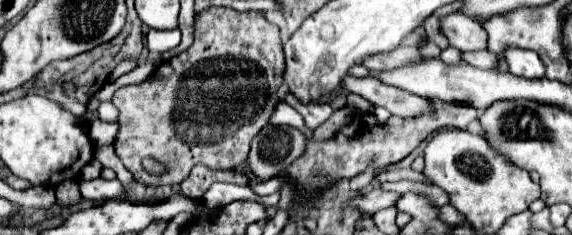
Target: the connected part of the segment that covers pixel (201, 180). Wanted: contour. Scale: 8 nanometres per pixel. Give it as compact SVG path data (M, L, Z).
M197 164L193 168L193 172L189 174L187 180L181 182L181 192L189 198L195 198L195 200L201 200L203 194L209 190L209 186L213 182L229 182L229 184L237 184L237 176L233 170L229 172L217 172L217 170L209 170L201 164Z

